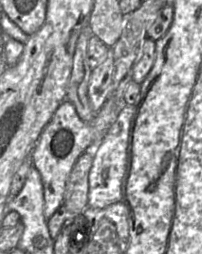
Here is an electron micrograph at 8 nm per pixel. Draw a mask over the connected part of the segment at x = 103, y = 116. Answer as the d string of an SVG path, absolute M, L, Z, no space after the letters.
M124 97L107 99L93 120L86 123L79 117L74 105L65 99L42 131L32 151L32 165L41 175L44 190L44 215L47 222L57 209L64 206L67 181L78 158L85 152L91 152L106 136L125 104Z

